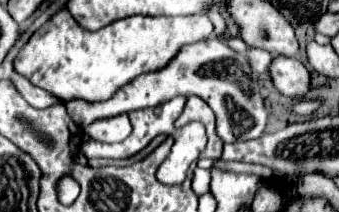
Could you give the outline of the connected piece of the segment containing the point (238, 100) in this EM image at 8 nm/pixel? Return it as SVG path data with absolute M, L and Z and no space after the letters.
M209 37L205 41L181 47L181 51L169 61L169 65L159 71L139 75L137 79L121 87L121 91L117 91L113 99L107 99L105 103L73 101L65 103L65 107L75 123L93 123L135 109L157 107L177 95L201 97L213 109L217 117L217 133L223 141L257 139L267 125L267 109L263 107L263 99L259 95L259 81L251 71L247 57L229 49L219 37Z

